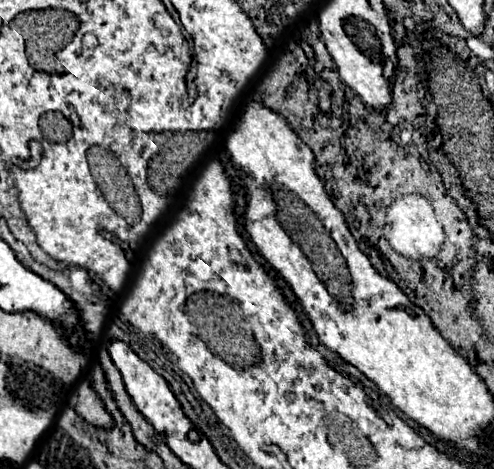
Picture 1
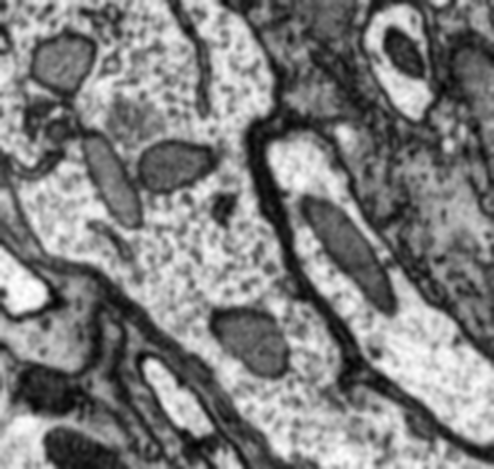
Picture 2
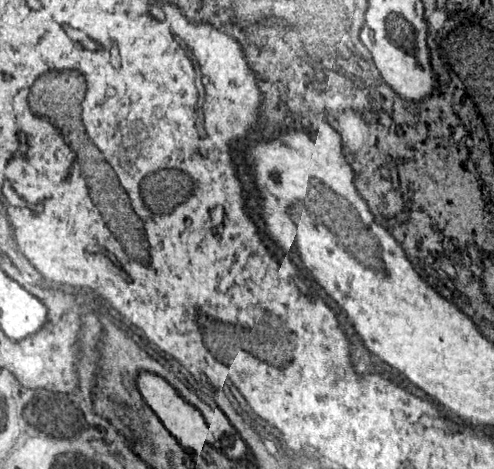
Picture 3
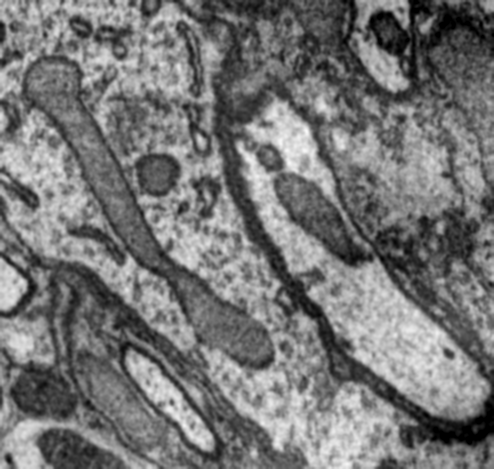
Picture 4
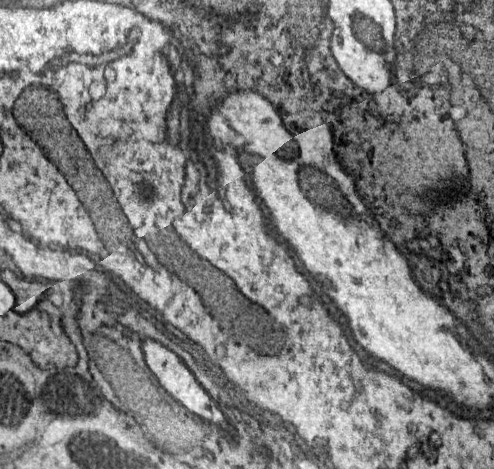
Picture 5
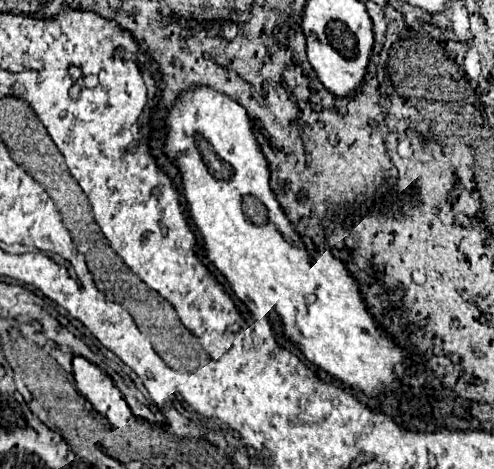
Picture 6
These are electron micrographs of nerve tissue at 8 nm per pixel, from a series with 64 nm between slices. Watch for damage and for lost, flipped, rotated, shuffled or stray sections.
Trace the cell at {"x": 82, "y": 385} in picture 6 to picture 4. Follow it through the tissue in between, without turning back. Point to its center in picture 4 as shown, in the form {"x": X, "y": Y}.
{"x": 162, "y": 394}

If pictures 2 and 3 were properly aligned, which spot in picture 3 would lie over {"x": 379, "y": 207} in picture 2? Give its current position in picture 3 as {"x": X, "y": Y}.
{"x": 389, "y": 200}

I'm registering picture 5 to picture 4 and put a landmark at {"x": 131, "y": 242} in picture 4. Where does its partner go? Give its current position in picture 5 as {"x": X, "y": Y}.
{"x": 155, "y": 242}

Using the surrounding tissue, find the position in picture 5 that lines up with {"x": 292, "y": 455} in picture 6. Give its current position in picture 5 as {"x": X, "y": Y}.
{"x": 344, "y": 441}

